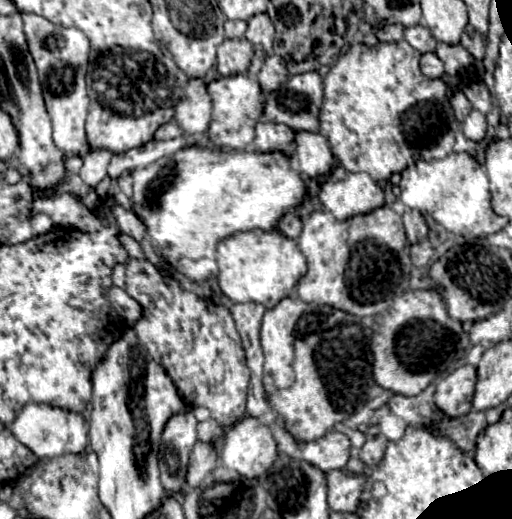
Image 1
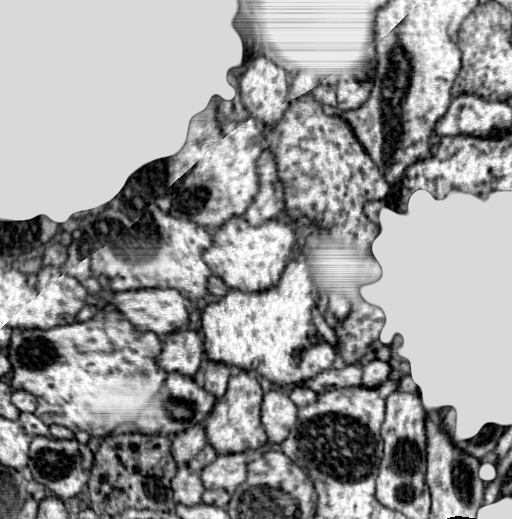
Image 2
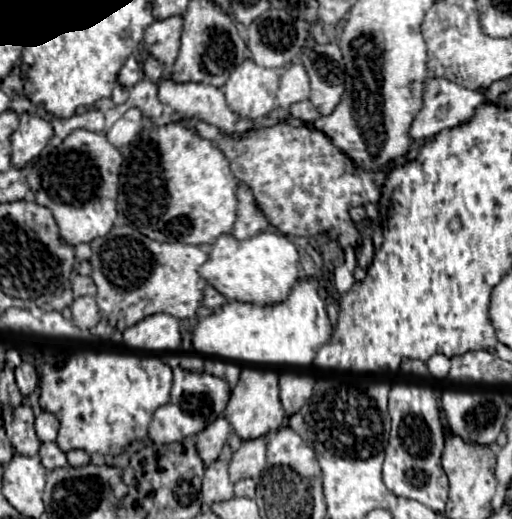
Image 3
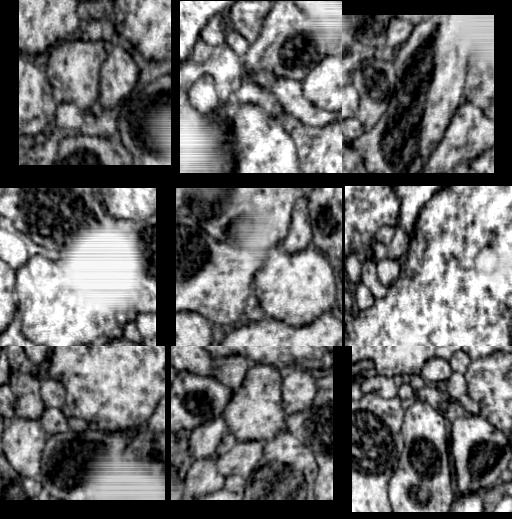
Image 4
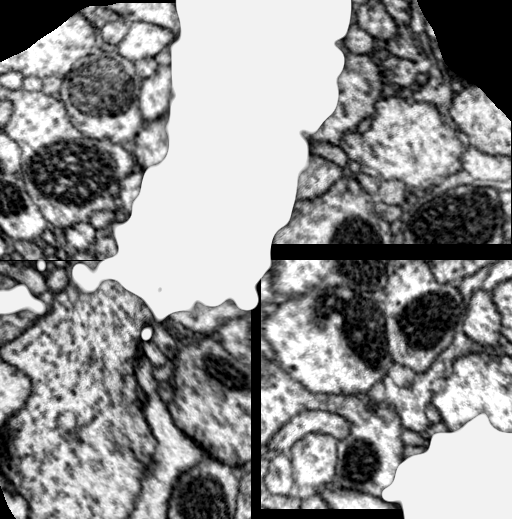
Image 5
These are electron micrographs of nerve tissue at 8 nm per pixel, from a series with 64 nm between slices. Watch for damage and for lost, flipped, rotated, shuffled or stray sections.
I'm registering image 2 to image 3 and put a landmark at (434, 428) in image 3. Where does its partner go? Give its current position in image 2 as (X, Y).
(424, 446)

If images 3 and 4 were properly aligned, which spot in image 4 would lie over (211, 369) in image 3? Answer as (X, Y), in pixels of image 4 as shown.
(214, 370)

